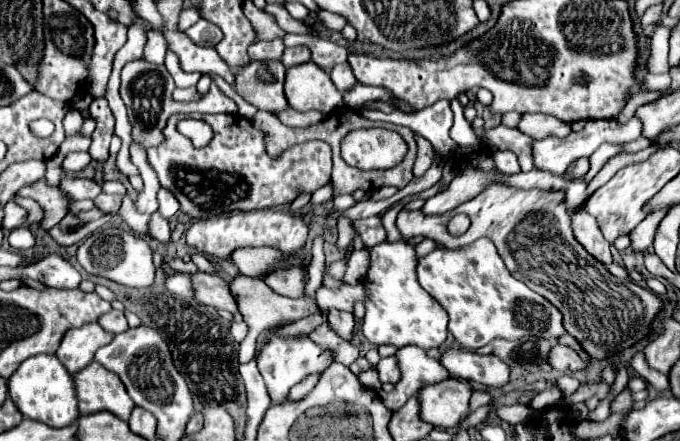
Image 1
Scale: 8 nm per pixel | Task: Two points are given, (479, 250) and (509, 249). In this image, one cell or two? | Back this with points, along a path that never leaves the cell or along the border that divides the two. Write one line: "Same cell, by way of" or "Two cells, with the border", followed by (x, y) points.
Two cells, with the border (441, 246), (445, 248), (465, 247), (479, 238), (488, 238), (498, 249), (498, 255), (506, 264), (508, 271), (518, 281), (527, 285)

